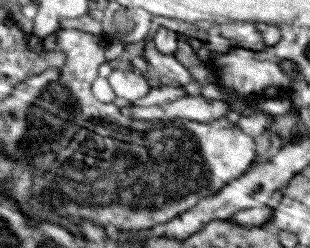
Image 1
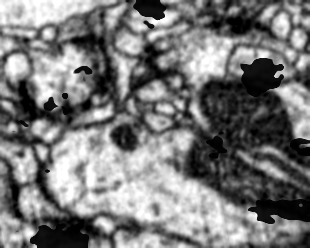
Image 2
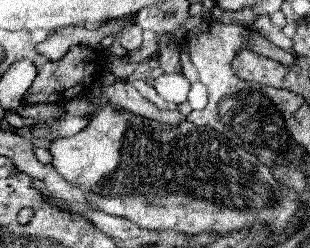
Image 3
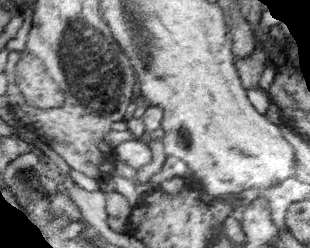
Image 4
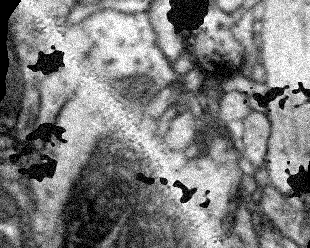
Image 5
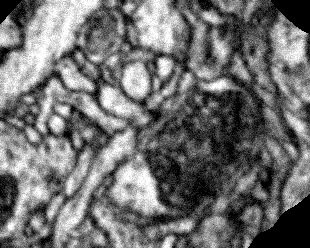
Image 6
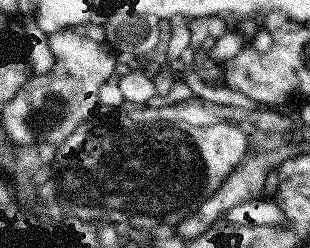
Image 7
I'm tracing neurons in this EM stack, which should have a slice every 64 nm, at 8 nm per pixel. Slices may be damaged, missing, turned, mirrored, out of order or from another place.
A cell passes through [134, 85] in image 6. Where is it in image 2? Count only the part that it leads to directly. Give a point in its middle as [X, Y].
[155, 90]

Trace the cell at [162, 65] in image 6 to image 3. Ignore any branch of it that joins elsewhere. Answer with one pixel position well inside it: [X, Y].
[197, 99]

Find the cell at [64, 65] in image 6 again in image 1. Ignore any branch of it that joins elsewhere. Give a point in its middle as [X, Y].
[165, 40]

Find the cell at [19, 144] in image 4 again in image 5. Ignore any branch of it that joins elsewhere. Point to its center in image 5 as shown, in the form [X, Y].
[287, 213]

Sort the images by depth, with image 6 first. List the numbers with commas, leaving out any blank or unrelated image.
6, 7, 1, 3, 5, 2, 4

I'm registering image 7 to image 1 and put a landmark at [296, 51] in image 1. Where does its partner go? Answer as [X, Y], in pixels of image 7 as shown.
[295, 59]

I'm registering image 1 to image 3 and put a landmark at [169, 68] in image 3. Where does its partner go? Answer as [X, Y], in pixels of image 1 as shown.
[128, 70]

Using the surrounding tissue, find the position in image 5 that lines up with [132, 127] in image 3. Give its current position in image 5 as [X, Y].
[148, 85]

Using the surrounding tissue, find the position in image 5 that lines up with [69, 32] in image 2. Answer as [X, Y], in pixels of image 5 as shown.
[254, 48]

